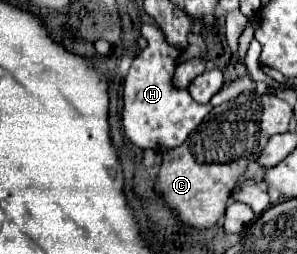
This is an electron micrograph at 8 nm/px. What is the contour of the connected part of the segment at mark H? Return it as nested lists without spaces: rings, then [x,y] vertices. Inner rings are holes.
[[[142,24],[140,34],[148,40],[148,46],[134,58],[126,82],[124,82],[124,110],[122,124],[126,136],[138,148],[152,150],[168,150],[180,146],[186,136],[202,122],[202,118],[210,112],[210,104],[196,104],[188,90],[178,90],[172,84],[174,64],[180,50],[166,44],[164,34],[154,24]]]

